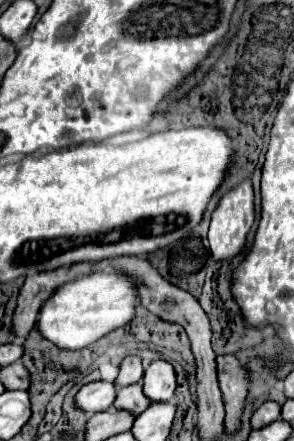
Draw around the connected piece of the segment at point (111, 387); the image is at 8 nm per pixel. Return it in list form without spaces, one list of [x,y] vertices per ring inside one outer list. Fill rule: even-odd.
[[[97,380],[97,382],[85,384],[77,392],[75,402],[85,412],[103,412],[103,410],[109,410],[113,406],[115,394],[117,394],[117,386],[113,382]]]

